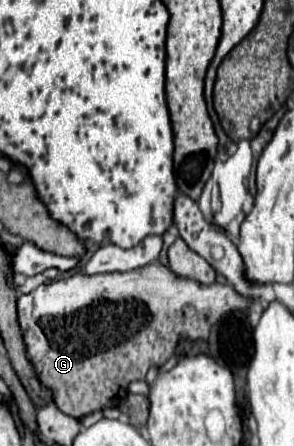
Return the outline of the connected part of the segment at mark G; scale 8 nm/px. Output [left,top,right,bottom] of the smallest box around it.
[17,238,253,420]

